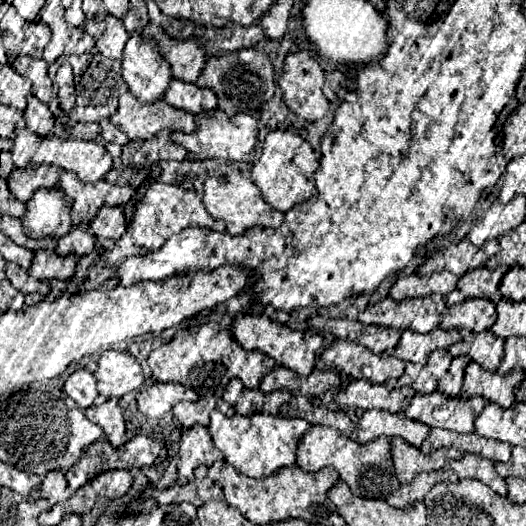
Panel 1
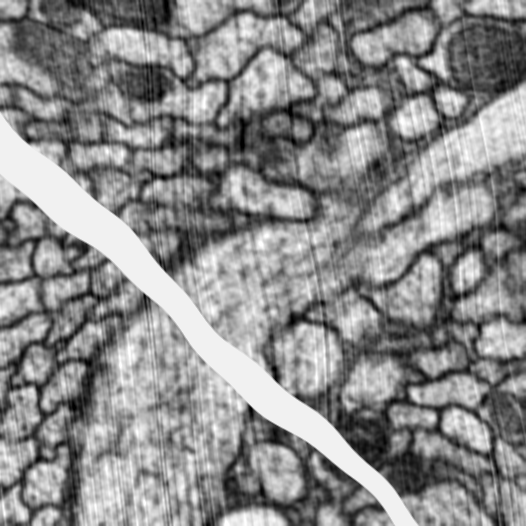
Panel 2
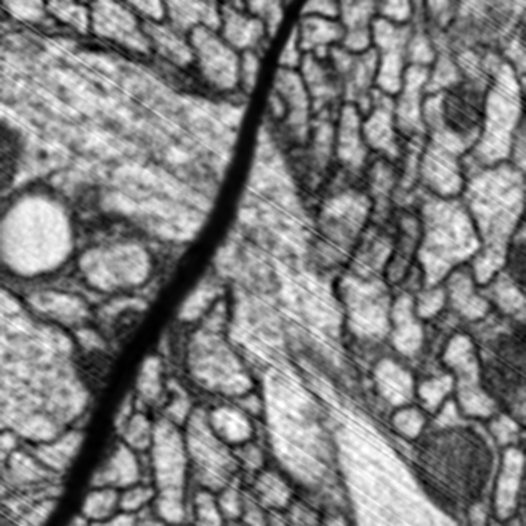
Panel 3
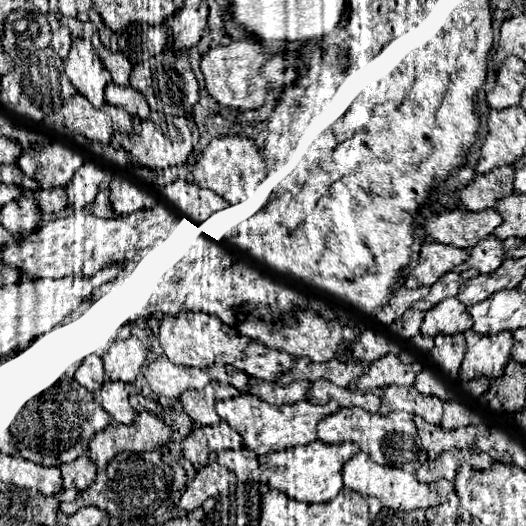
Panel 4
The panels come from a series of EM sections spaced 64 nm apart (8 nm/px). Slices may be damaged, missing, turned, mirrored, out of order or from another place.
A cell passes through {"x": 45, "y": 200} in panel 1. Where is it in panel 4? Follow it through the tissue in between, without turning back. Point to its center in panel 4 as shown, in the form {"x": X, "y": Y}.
{"x": 11, "y": 175}

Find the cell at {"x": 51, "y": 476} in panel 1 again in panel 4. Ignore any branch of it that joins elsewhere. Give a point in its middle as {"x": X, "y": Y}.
{"x": 80, "y": 474}

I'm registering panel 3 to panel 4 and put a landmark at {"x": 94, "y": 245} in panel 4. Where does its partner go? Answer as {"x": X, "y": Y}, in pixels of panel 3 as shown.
{"x": 294, "y": 409}

